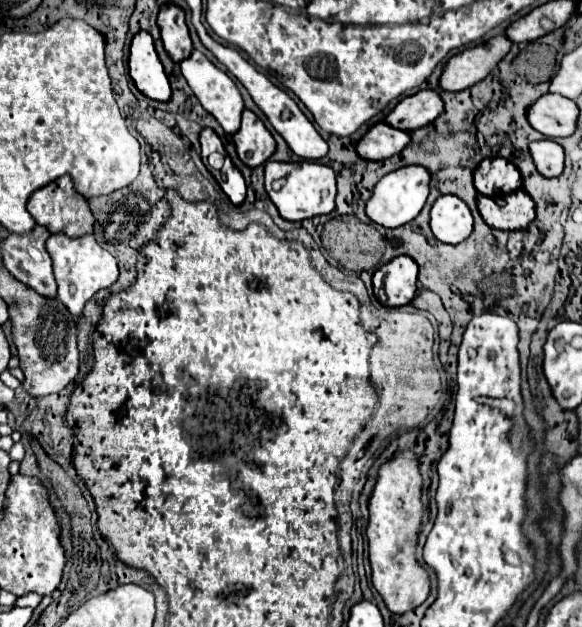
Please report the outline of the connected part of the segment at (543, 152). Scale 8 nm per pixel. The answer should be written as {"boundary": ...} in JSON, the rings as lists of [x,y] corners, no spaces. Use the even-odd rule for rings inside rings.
{"boundary":[[[538,140],[528,146],[532,162],[542,176],[560,176],[564,170],[564,150],[554,140]]]}

